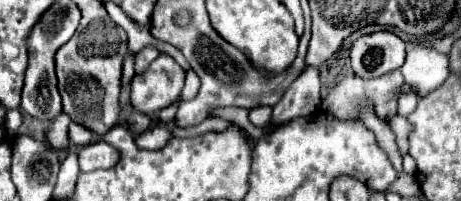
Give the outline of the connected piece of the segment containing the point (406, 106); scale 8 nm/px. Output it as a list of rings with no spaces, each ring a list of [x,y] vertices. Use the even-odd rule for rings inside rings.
[[[406,90],[406,92],[400,94],[400,100],[398,100],[398,114],[400,114],[400,116],[408,116],[416,106],[418,106],[418,96],[416,96],[416,92]]]

